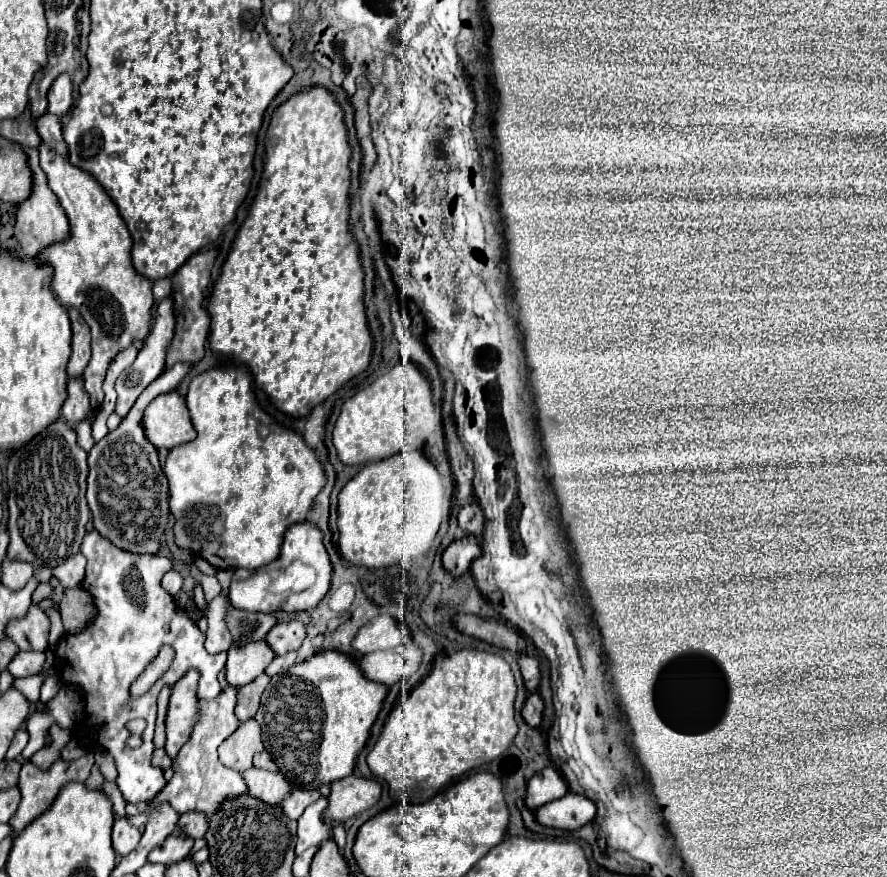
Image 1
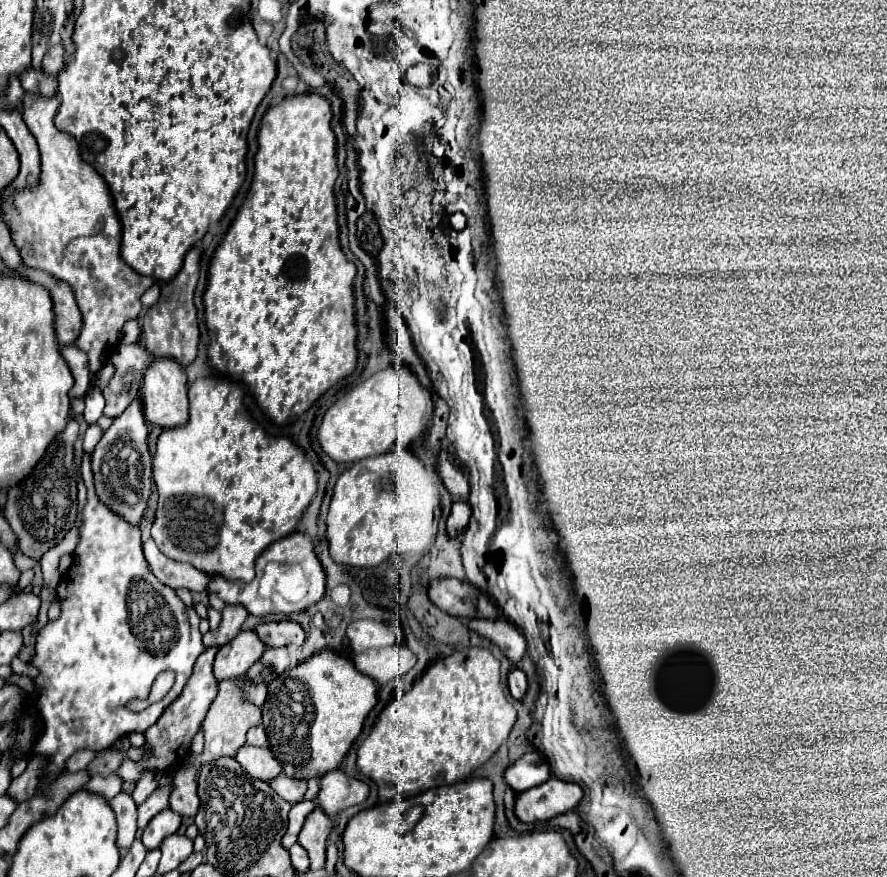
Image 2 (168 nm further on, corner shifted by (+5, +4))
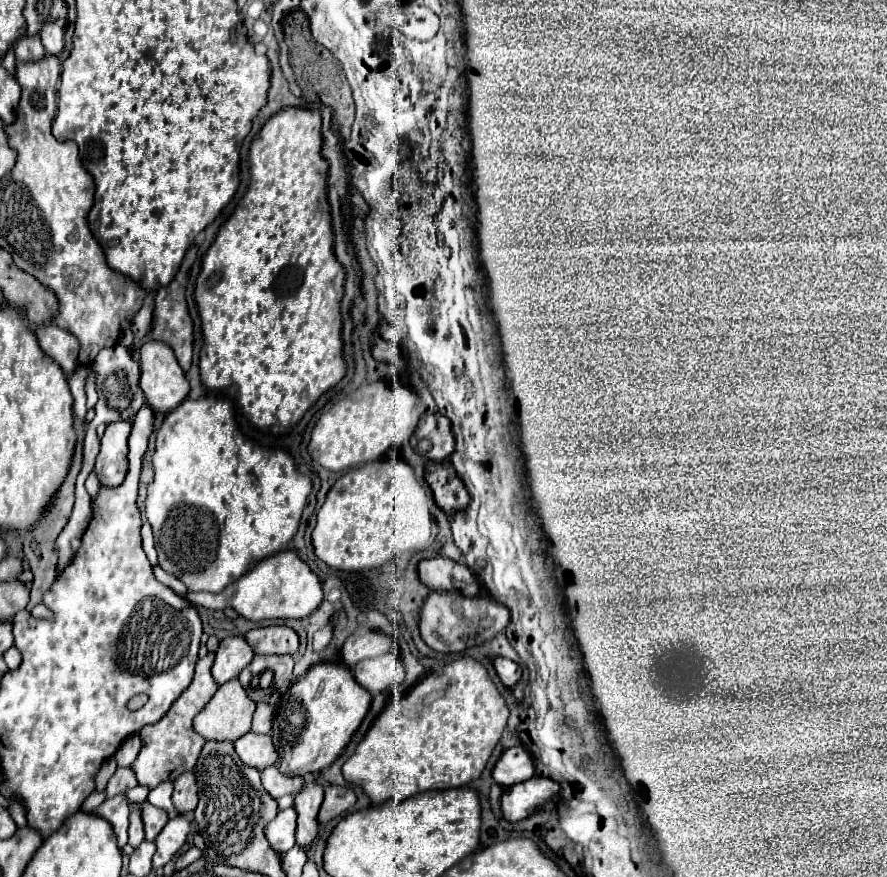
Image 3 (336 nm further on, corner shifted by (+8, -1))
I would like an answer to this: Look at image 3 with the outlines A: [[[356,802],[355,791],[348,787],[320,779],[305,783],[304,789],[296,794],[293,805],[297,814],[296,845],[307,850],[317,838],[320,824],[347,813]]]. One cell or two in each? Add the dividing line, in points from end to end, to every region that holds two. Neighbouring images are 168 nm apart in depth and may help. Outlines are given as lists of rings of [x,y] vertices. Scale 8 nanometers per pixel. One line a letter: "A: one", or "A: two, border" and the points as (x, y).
A: two, border (323, 782), (323, 799), (317, 813), (319, 824)

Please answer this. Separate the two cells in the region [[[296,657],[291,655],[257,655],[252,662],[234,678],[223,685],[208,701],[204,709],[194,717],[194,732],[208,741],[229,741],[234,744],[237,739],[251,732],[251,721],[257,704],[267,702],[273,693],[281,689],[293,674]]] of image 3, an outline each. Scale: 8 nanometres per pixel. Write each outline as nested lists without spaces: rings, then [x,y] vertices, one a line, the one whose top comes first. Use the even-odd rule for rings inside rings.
[[[257,655],[240,672],[238,679],[256,704],[267,702],[293,674],[296,657],[291,655]]]
[[[234,678],[223,685],[219,685],[218,690],[208,701],[204,709],[194,717],[194,732],[202,736],[205,742],[208,741],[229,741],[234,744],[237,739],[244,737],[246,733],[251,732],[251,721],[255,713],[257,704],[250,699],[240,680]]]

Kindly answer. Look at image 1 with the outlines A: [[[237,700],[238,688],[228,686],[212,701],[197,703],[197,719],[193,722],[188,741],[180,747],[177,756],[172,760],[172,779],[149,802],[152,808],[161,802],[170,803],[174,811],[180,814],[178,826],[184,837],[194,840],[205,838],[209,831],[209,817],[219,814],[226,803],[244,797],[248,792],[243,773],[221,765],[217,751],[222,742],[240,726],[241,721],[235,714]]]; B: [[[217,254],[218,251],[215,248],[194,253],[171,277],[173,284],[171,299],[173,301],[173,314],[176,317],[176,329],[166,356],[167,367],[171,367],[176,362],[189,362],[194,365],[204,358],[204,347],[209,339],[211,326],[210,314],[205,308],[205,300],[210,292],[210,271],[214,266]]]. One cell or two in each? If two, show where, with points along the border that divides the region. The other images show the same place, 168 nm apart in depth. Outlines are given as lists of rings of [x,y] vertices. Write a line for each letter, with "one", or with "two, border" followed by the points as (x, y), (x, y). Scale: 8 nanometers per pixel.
A: two, border (180, 815), (187, 812), (199, 812), (208, 817)
B: one

